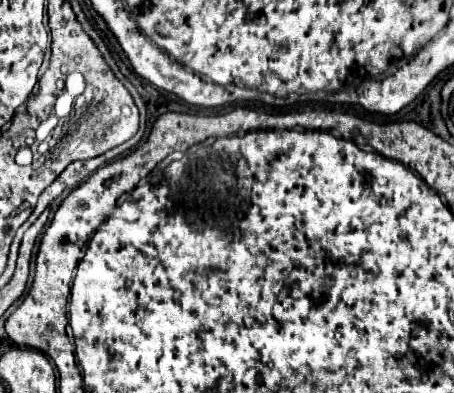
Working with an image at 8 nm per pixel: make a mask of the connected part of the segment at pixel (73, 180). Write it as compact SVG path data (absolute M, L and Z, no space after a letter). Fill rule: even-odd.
M126 142L126 144L122 144L122 146L114 148L114 150L110 150L110 152L102 154L102 156L98 156L98 158L92 158L92 160L72 162L72 164L70 164L70 166L68 166L68 168L52 182L46 190L44 190L42 196L46 196L46 200L52 202L58 194L62 194L64 188L76 188L88 174L92 174L92 172L94 172L96 168L100 168L102 164L114 160L116 156L120 156L122 152L126 152L128 148L132 148L132 142Z

